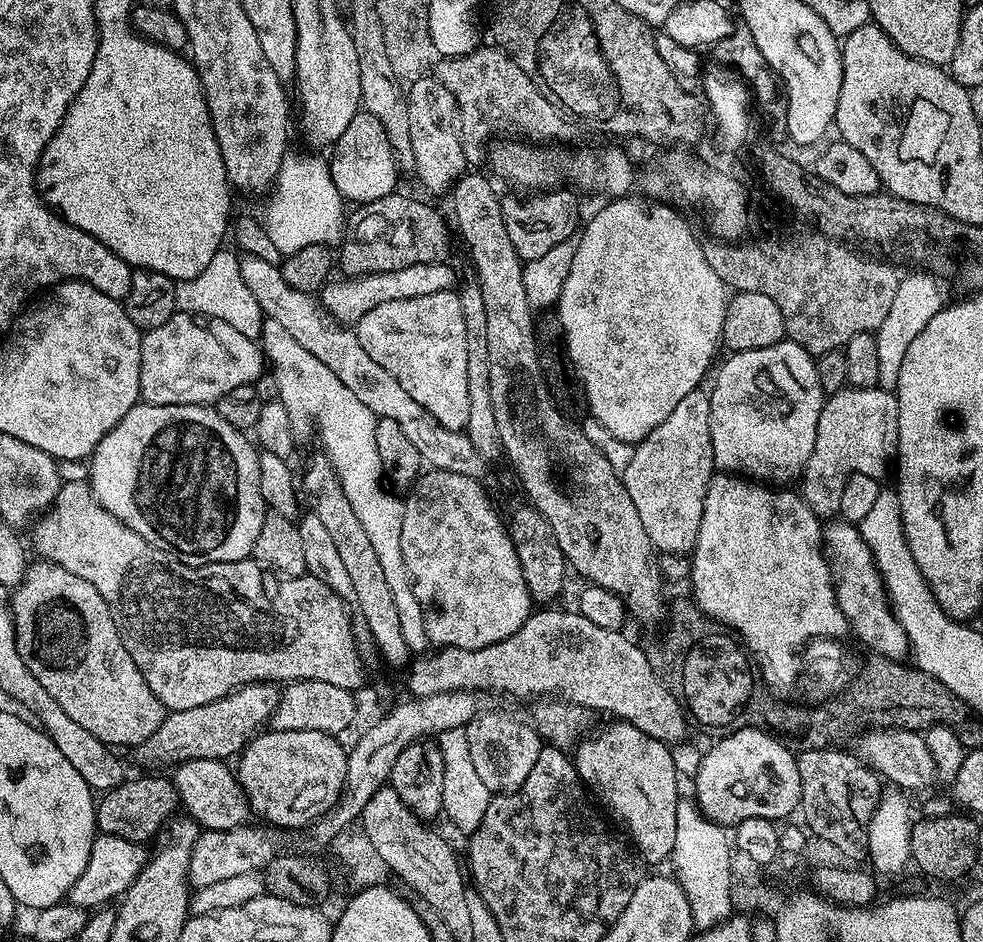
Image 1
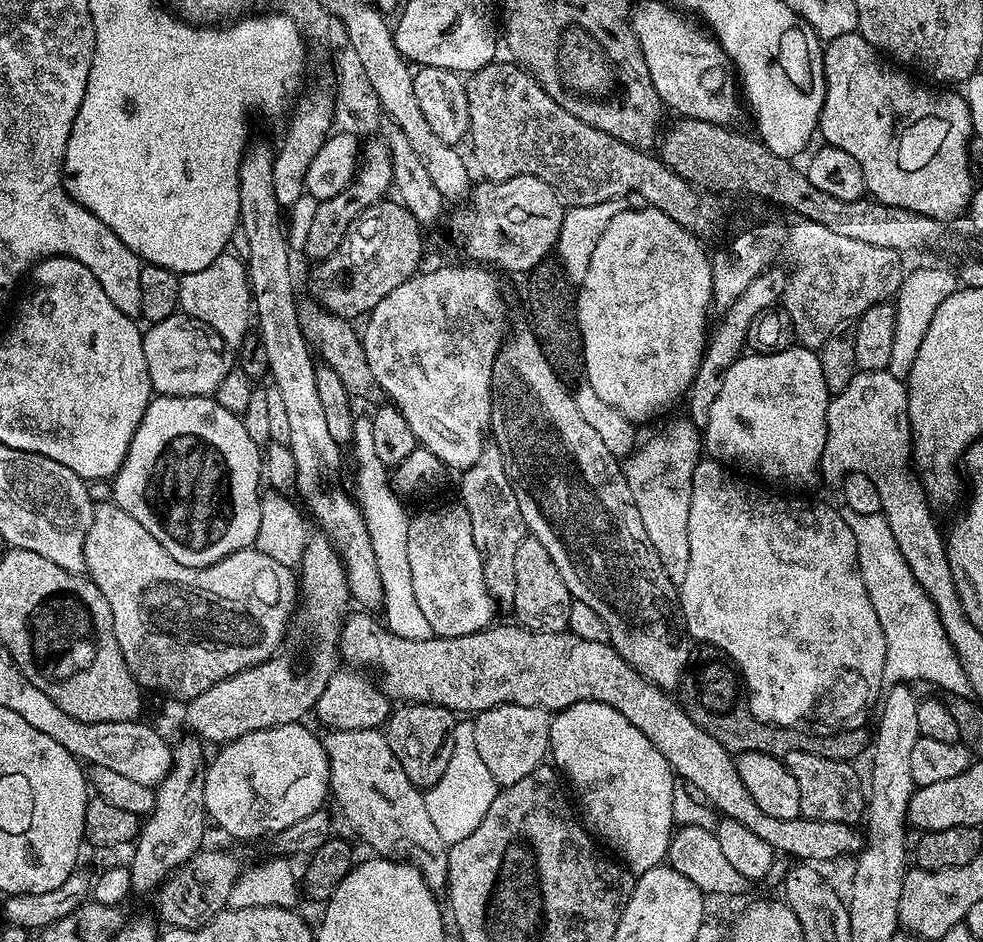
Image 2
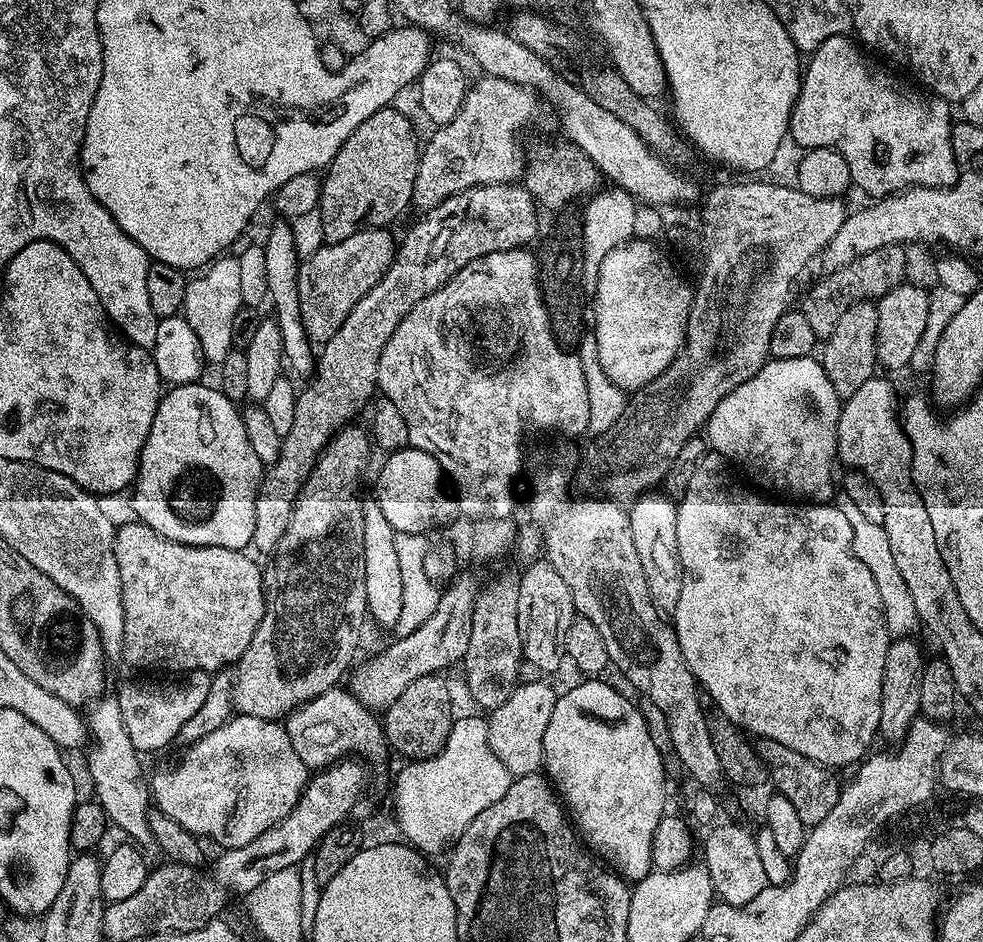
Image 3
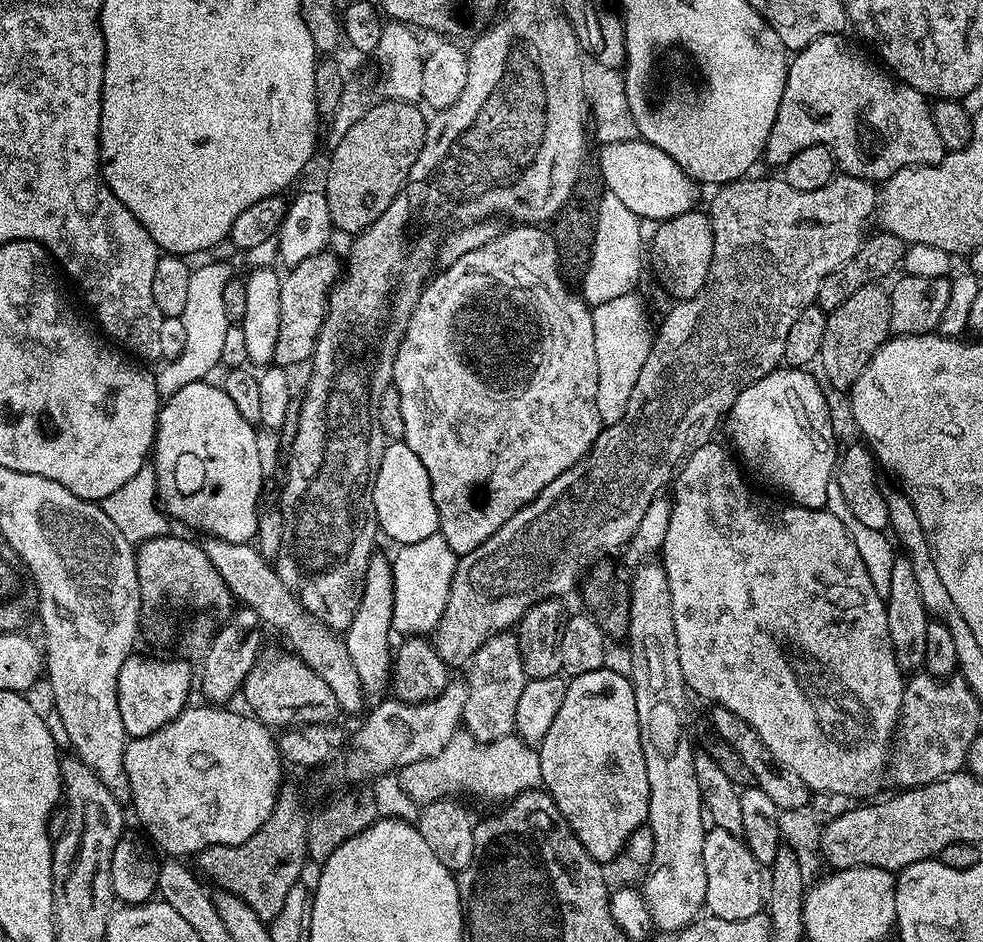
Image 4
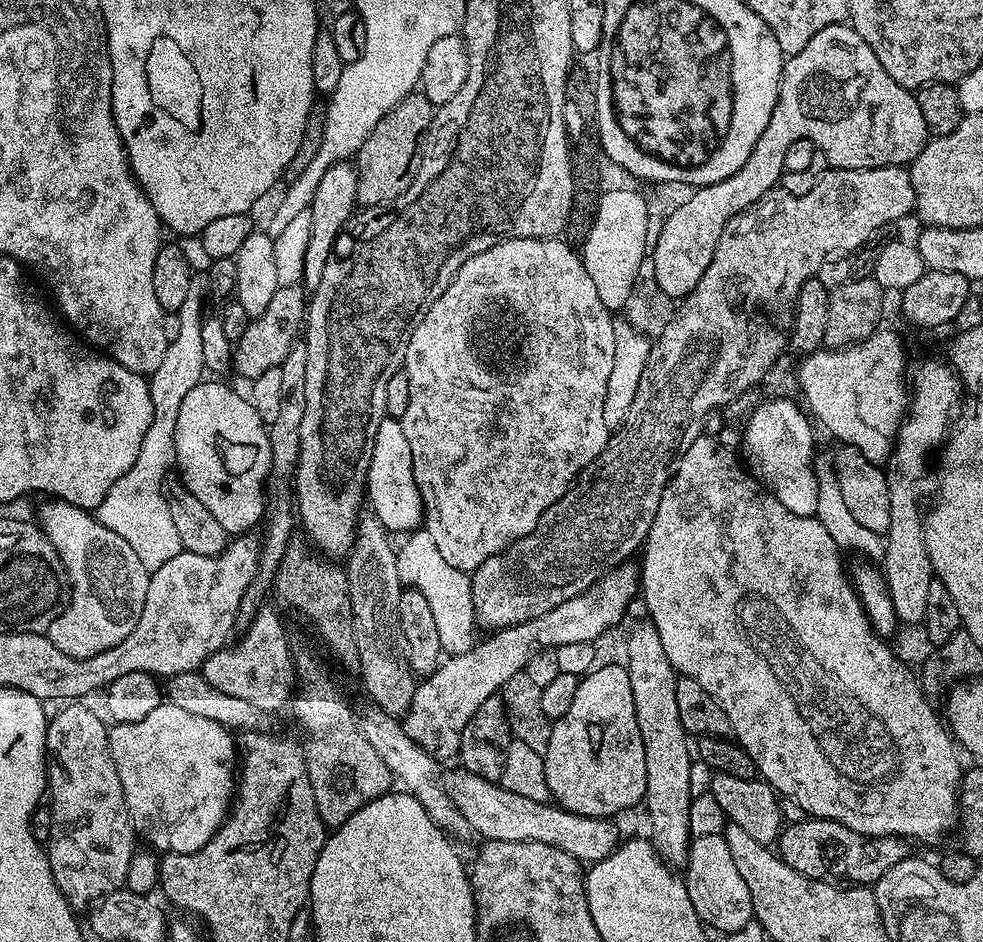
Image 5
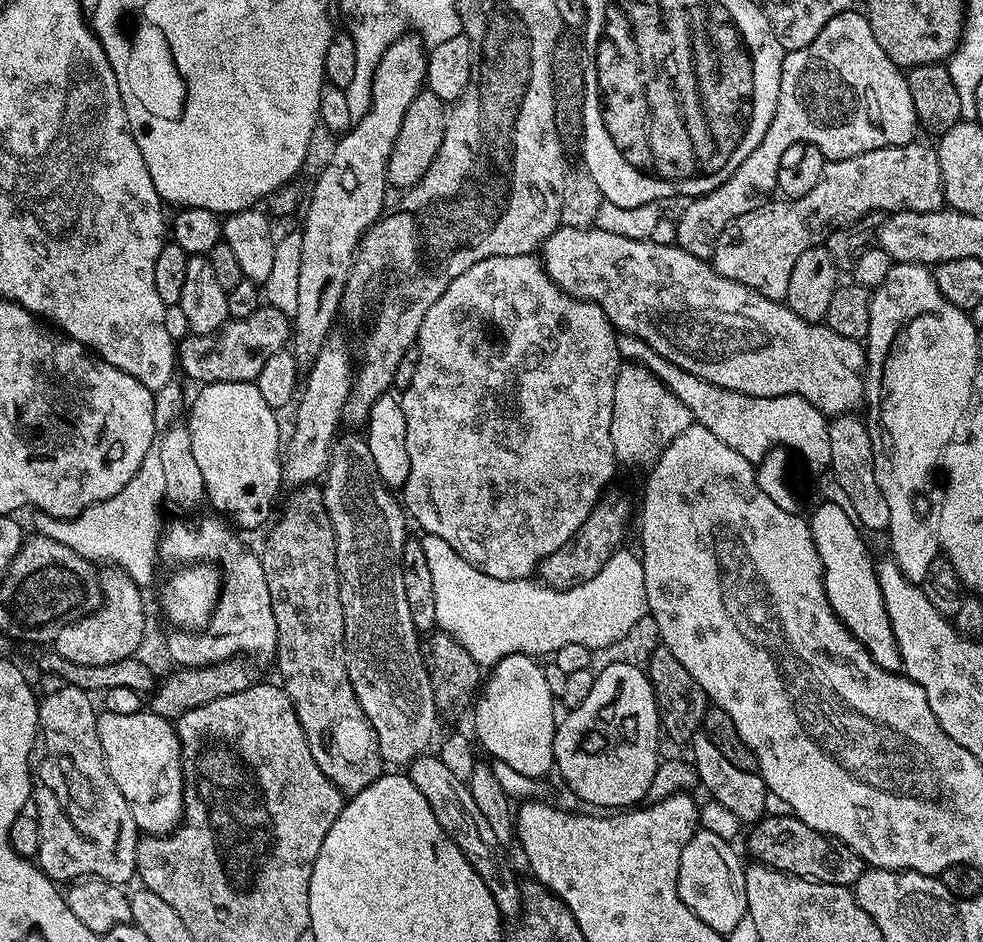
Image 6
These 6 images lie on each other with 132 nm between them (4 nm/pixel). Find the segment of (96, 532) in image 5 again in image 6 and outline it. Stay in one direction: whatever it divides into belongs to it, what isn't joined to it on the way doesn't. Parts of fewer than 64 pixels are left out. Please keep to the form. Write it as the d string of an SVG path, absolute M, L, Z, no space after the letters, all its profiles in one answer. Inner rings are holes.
M108 566L105 569L100 572L103 604L91 616L74 621L56 636L54 651L64 660L79 664L113 664L127 656L136 656L140 651L143 630L150 624L150 618L144 613L145 593L122 568Z

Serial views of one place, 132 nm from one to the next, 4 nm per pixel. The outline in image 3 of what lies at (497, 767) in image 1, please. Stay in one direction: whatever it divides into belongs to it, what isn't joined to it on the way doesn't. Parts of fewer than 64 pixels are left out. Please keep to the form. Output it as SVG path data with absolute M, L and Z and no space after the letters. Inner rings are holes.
M532 680L529 684L520 682L509 691L502 706L491 709L487 717L490 750L498 754L498 762L502 762L513 777L530 776L541 771L546 726L550 726L550 714L554 714L557 695L557 689L540 680Z

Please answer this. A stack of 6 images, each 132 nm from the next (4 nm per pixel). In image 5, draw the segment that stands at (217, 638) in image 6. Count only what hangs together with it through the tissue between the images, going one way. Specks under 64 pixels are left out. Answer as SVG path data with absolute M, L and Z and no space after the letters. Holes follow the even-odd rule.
M269 606L261 607L251 624L243 629L240 641L236 645L225 646L219 652L206 658L202 675L210 686L222 690L222 694L230 694L234 698L242 698L258 706L258 710L272 714L275 708L289 703L297 687L294 648L288 645L288 632L280 621L280 616Z

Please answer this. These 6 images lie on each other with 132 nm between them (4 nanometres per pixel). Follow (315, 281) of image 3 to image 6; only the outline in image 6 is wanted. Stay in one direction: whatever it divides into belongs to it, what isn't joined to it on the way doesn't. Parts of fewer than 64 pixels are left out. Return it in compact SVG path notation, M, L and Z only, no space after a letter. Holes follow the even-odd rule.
M261 306L250 318L229 319L224 327L208 336L189 334L178 344L178 368L201 385L218 382L255 382L262 366L273 354L285 351L290 340L290 317Z

